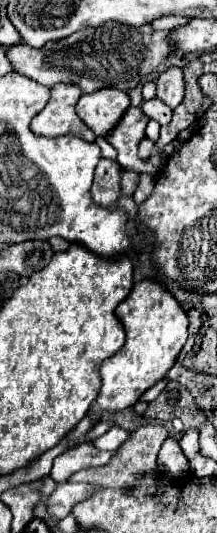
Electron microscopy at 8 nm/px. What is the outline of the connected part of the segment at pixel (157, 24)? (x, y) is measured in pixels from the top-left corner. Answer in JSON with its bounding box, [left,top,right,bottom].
[150,16,191,30]

